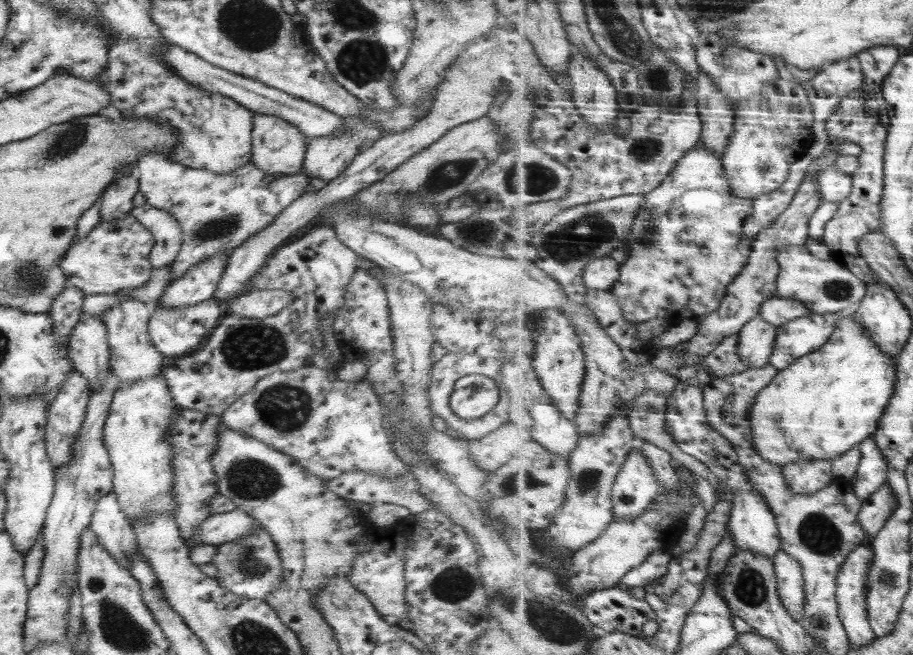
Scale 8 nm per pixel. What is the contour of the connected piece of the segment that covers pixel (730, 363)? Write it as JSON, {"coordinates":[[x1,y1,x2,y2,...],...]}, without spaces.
{"coordinates":[[740,334,727,337,721,347,705,358,705,367,718,377,746,372,750,368,747,362,742,360,741,342]]}

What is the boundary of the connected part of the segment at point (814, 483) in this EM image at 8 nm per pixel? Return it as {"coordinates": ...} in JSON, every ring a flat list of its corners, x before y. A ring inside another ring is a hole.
{"coordinates":[[800,460,785,466,784,472,794,494,816,494,836,480,833,460]]}

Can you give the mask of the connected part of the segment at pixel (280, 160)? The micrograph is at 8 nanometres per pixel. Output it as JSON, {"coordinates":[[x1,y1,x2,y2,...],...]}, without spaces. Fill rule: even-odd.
{"coordinates":[[253,113,251,161,268,176,290,176,303,168,308,137,299,128,277,116]]}

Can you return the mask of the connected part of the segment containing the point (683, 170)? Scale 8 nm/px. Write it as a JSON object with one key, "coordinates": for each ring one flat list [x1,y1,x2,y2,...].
{"coordinates":[[705,145,691,150,675,171,647,196,646,206,626,241,630,260,622,266,619,284,611,288,624,305,625,319,642,323,654,318,668,318,670,326,674,326,716,312,722,306,729,286,737,282,752,259,755,242,752,237,746,237,745,226,750,216,754,216,756,199,742,199,733,192,733,183,722,157]]}

